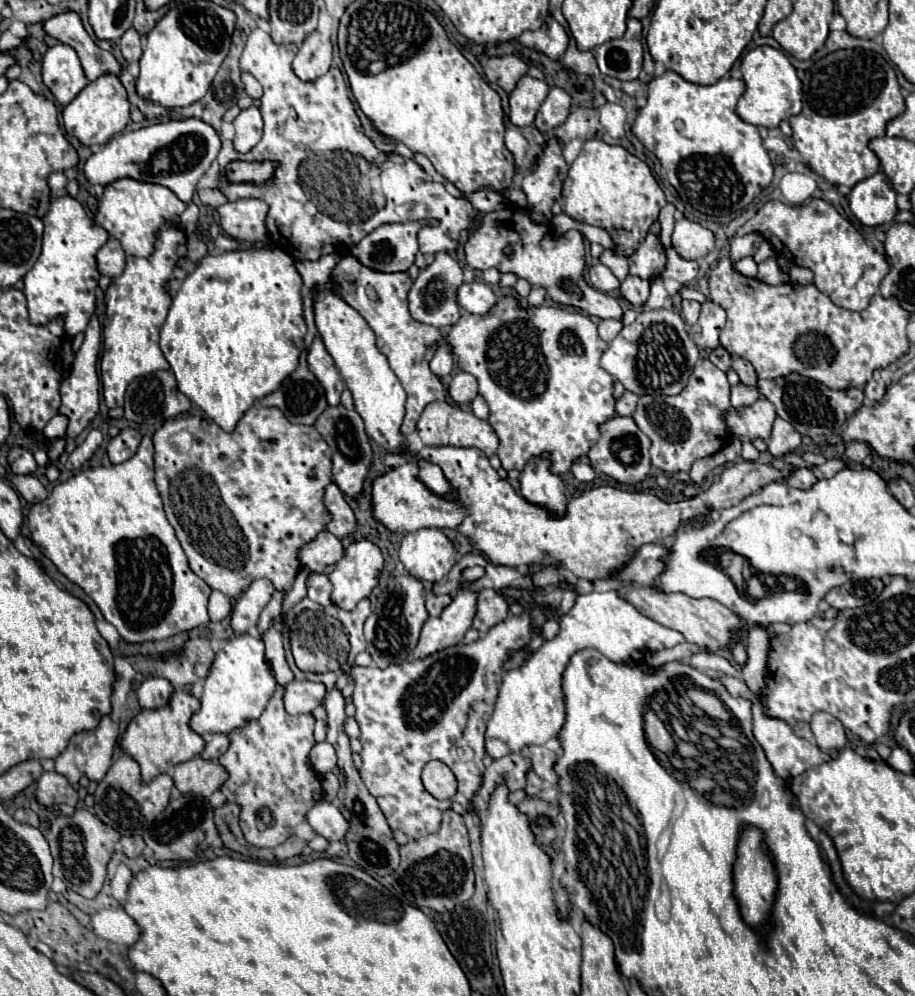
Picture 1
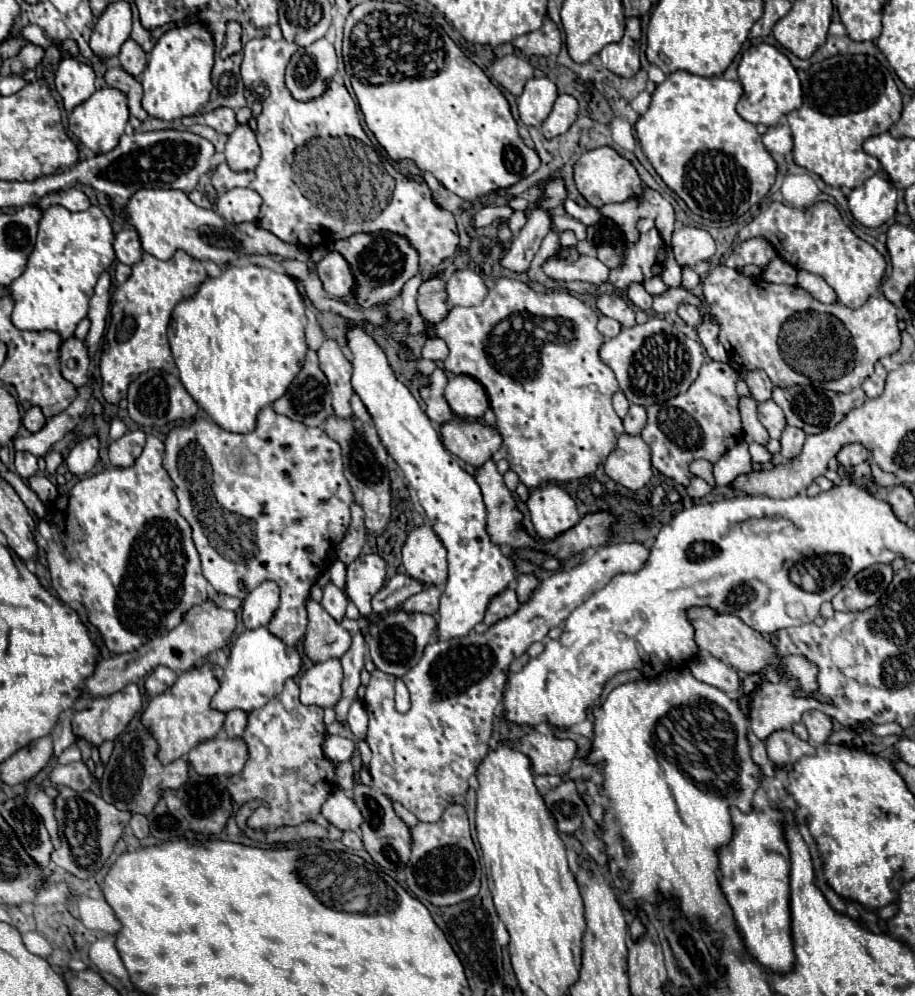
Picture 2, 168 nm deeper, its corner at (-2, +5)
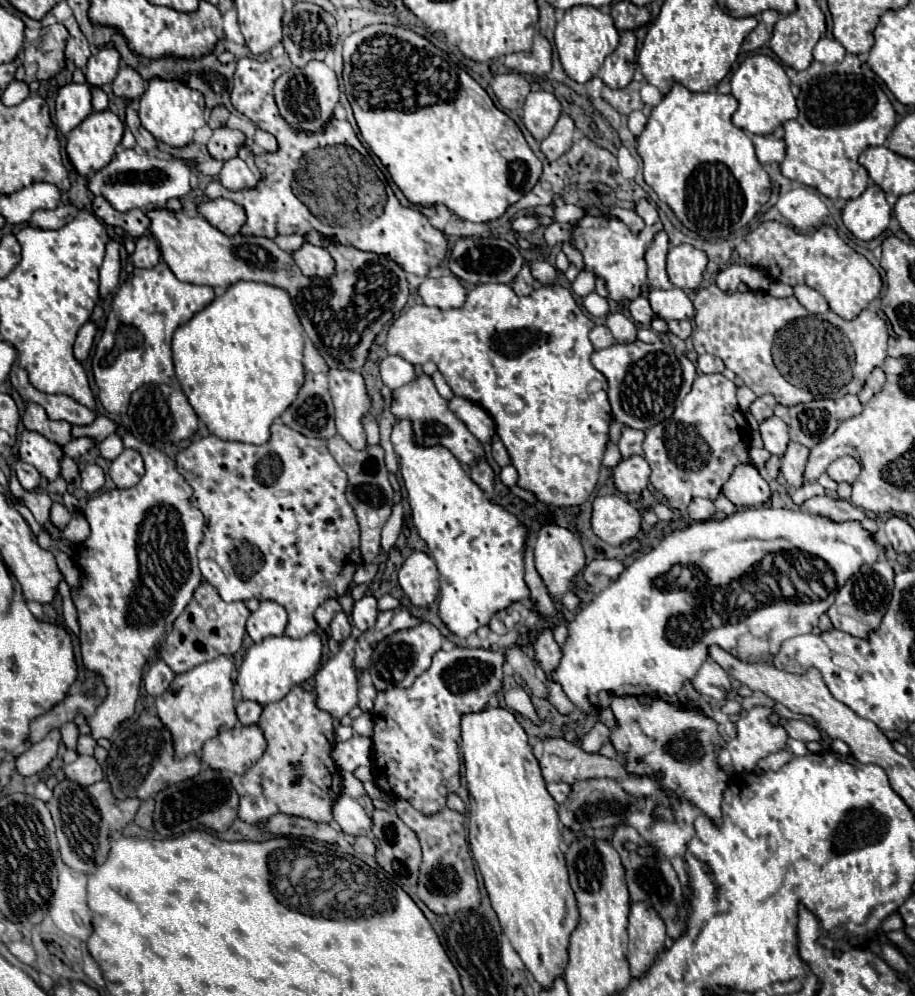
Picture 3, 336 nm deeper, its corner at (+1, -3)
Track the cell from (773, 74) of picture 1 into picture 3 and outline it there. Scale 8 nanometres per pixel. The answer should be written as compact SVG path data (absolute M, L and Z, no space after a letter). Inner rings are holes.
M749 56L731 76L731 94L739 102L739 108L733 114L733 124L749 134L771 134L777 126L797 116L791 82L783 66L769 56Z

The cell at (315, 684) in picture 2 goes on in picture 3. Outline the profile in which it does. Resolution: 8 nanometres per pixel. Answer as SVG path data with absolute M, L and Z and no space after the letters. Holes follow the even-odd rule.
M349 638L341 644L341 652L329 658L315 674L317 706L333 714L335 718L343 718L357 706L359 674L353 666L353 658L355 640Z

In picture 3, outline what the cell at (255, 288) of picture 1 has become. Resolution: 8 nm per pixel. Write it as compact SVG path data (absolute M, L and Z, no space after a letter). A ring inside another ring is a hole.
M237 282L237 284L229 286L221 298L215 298L207 308L197 312L187 324L179 326L179 330L173 336L175 374L177 374L177 380L179 380L185 396L189 398L189 404L193 406L197 416L207 424L211 434L215 434L221 440L237 440L237 442L247 442L247 444L257 444L259 446L259 444L265 444L271 438L271 430L269 430L271 424L291 406L291 402L299 394L299 388L303 386L303 380L305 380L303 362L301 362L301 358L303 358L303 344L305 344L303 328L301 328L301 322L297 320L297 314L293 310L291 298L289 298L289 294L285 290L269 286L269 284L263 284L263 282Z

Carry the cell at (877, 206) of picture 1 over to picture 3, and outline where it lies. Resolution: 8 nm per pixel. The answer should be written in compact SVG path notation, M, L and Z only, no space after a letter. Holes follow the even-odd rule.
M869 184L867 190L855 198L855 200L849 200L847 206L843 208L843 224L847 226L847 230L859 238L859 240L873 240L877 236L881 236L887 228L889 228L889 220L891 220L891 206L887 204L885 200L885 194L881 192L881 188L877 188L875 184Z

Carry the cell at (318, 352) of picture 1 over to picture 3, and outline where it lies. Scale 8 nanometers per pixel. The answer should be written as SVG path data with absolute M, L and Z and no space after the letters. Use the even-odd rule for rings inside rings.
M329 370L329 392L335 404L337 434L341 434L355 450L365 450L363 418L371 410L363 376L349 370Z

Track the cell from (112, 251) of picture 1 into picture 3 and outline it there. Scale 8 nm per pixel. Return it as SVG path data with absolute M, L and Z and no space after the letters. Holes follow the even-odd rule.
M141 236L135 246L135 254L129 258L137 268L153 268L161 260L159 246L153 236Z

